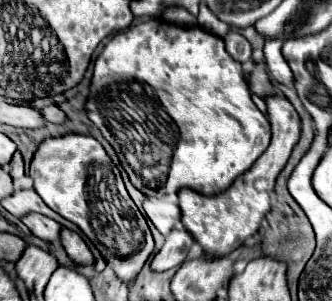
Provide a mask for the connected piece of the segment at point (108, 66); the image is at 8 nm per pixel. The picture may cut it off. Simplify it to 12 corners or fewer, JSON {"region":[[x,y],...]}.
{"region":[[198,25],[118,31],[94,63],[178,127],[168,193],[216,195],[270,143],[242,65]]}

